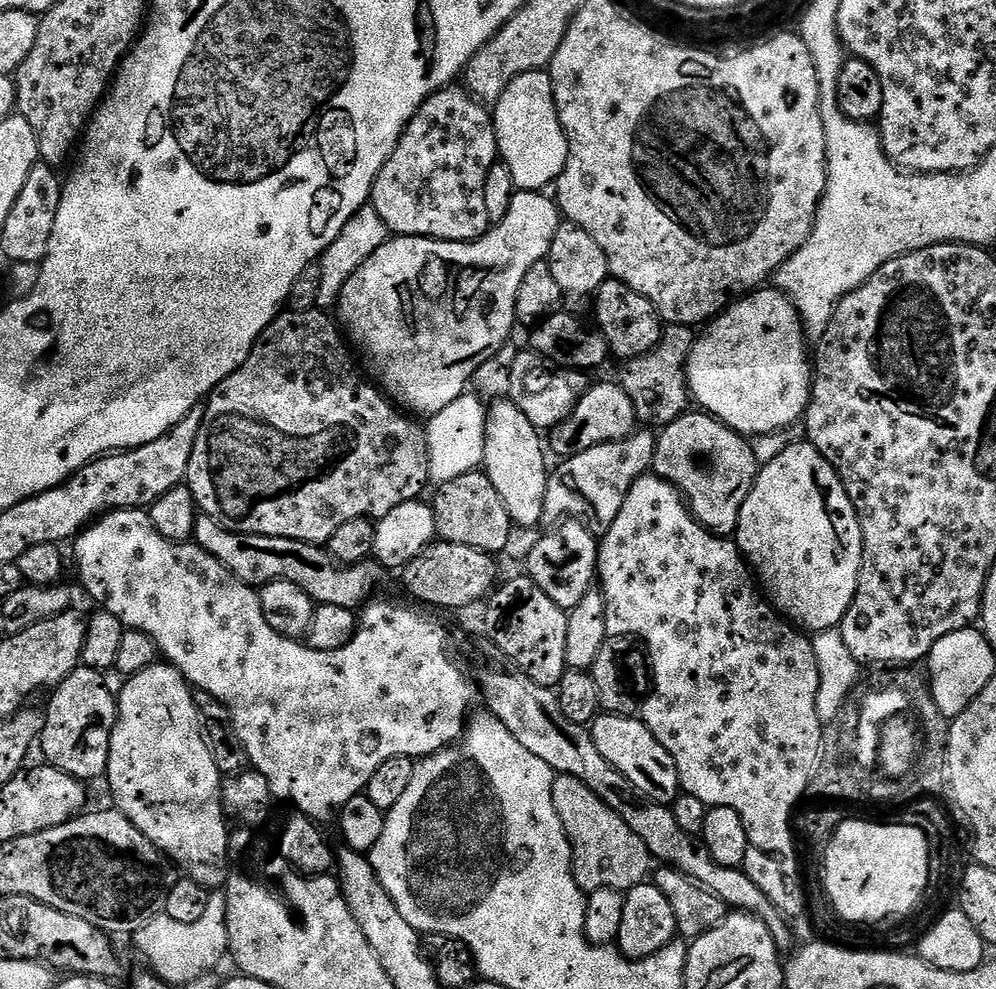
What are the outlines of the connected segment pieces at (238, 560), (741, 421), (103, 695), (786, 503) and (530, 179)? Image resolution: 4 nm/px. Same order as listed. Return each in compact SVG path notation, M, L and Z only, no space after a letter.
M203 514L196 517L194 543L206 550L206 554L218 558L218 562L222 562L222 566L226 566L242 582L253 586L263 586L272 580L294 582L294 586L303 590L316 604L359 609L379 593L376 591L386 576L385 568L376 563L375 559L338 566L319 544L307 544L290 538L241 536L239 532L226 530L214 522L214 518Z
M772 286L749 292L724 309L701 332L704 333L695 337L688 353L686 375L691 399L695 403L697 400L703 411L745 438L783 432L791 429L791 424L799 425L803 421L812 397L814 364L810 359L810 348L804 345L804 324L796 313L796 307L783 292Z
M78 667L51 693L52 701L44 712L44 729L38 741L38 748L44 751L43 759L58 770L74 778L91 782L105 775L110 758L110 738L116 725L116 706L118 703L114 692L104 685L105 677L93 668Z
M789 442L782 454L759 469L734 539L781 616L812 634L841 624L856 593L864 543L856 511L834 466L815 446Z
M547 71L527 72L501 94L494 105L496 147L499 159L508 167L513 185L522 192L539 192L555 185L568 157L568 139L560 125L554 102L552 78Z

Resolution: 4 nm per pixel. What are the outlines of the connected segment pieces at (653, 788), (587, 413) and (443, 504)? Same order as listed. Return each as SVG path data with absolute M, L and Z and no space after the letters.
M600 714L592 721L590 731L598 754L602 754L602 758L606 758L606 762L610 762L610 766L614 766L614 770L618 770L618 774L622 774L622 778L632 783L646 799L670 806L681 795L680 775L674 766L674 758L670 758L666 746L650 734L643 719Z
M619 383L596 384L585 391L584 397L564 421L551 428L546 436L546 444L551 455L553 452L556 458L567 458L582 454L594 446L602 446L606 442L625 440L637 428L634 402L630 402L630 396L620 388Z
M483 470L450 478L450 482L439 485L435 491L436 500L433 499L431 505L439 539L458 546L474 546L489 554L503 553L514 525L506 510L506 502L502 502L498 490L494 490L494 482L490 482Z

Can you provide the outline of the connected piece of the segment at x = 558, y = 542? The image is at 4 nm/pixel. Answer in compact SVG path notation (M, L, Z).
M565 520L557 523L553 528L556 528L553 532L548 532L545 536L541 535L537 539L526 563L526 574L536 583L538 590L542 590L542 594L546 594L546 598L550 598L550 602L554 602L560 608L570 610L574 606L578 606L578 602L582 602L582 598L586 598L586 594L593 591L594 585L597 583L596 563L600 545L597 533L591 532L577 520Z

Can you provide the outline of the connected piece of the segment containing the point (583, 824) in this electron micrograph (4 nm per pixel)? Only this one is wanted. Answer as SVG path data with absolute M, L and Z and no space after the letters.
M557 775L552 797L554 810L558 810L558 818L572 847L572 873L583 892L609 888L625 893L649 879L654 861L646 850L646 842L642 842L590 786L578 782L578 778Z

